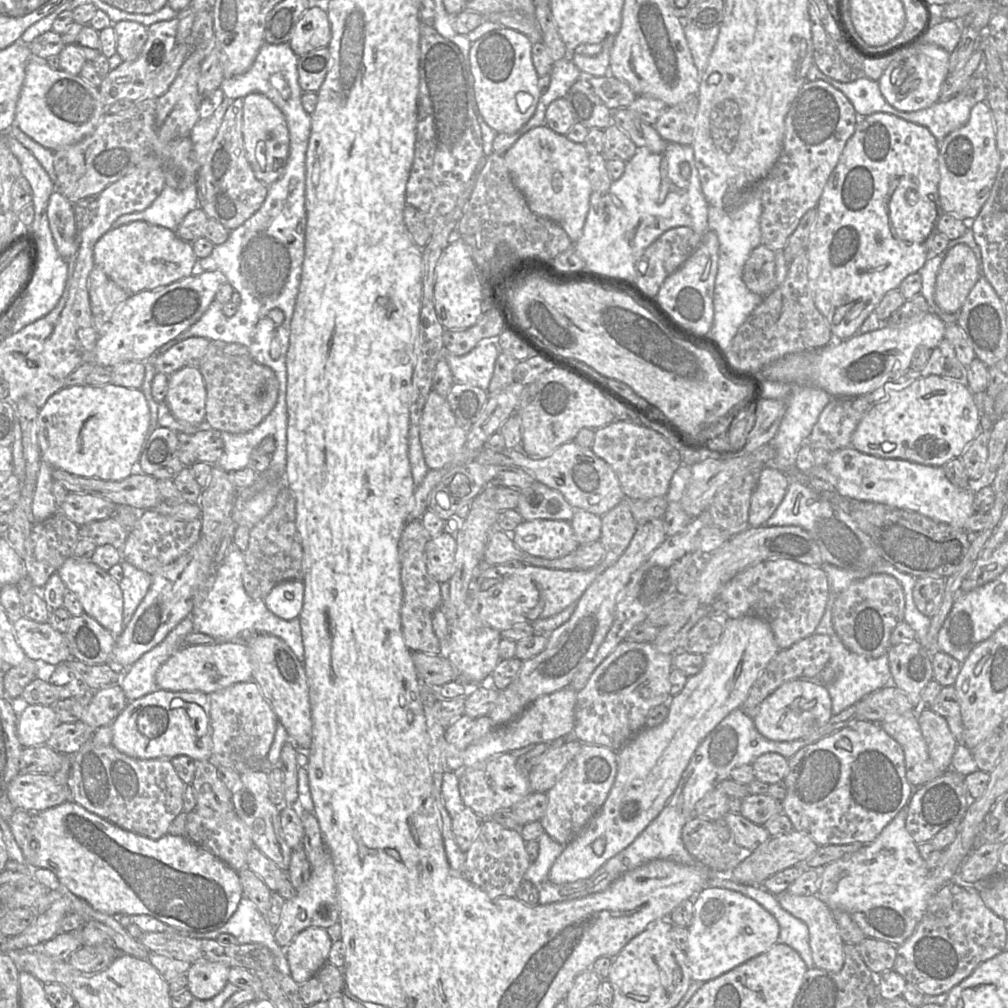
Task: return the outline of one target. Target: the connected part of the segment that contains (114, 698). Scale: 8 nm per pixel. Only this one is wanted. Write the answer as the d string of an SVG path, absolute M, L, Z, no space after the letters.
M118 685L102 688L94 691L93 697L84 710L80 721L94 730L111 725L127 704L128 700Z

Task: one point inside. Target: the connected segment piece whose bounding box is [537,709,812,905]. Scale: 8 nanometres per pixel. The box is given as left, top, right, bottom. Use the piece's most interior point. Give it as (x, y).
(735, 741)

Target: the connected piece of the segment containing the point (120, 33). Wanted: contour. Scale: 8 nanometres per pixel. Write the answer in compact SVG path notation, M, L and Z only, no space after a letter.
M119 21L112 24L116 34L116 53L123 61L133 61L141 53L148 38L148 28L134 21Z

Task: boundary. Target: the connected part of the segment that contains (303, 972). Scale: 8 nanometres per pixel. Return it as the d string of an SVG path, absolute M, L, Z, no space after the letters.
M311 926L299 932L285 948L294 981L300 985L315 975L328 960L331 946L325 928Z

